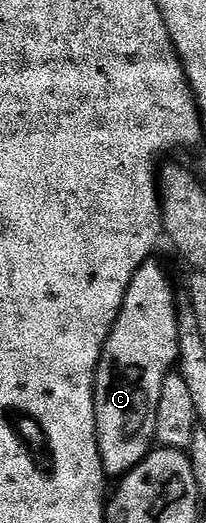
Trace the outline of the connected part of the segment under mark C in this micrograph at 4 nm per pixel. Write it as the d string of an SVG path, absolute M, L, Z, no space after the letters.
M150 259L144 261L139 267L139 271L135 271L135 279L131 279L131 283L125 292L123 299L123 307L119 311L119 315L113 324L111 335L107 339L107 343L101 352L101 358L97 364L97 382L93 385L93 398L95 399L95 415L97 416L97 442L99 443L99 455L101 462L105 468L106 474L110 478L120 479L126 473L130 473L142 459L151 452L151 442L155 438L155 415L159 407L159 391L163 391L163 379L167 379L167 375L174 372L177 363L177 352L179 351L179 327L177 326L177 298L178 294L173 293L173 285L169 282L169 277L165 274L165 269L161 265L156 265L156 260Z

